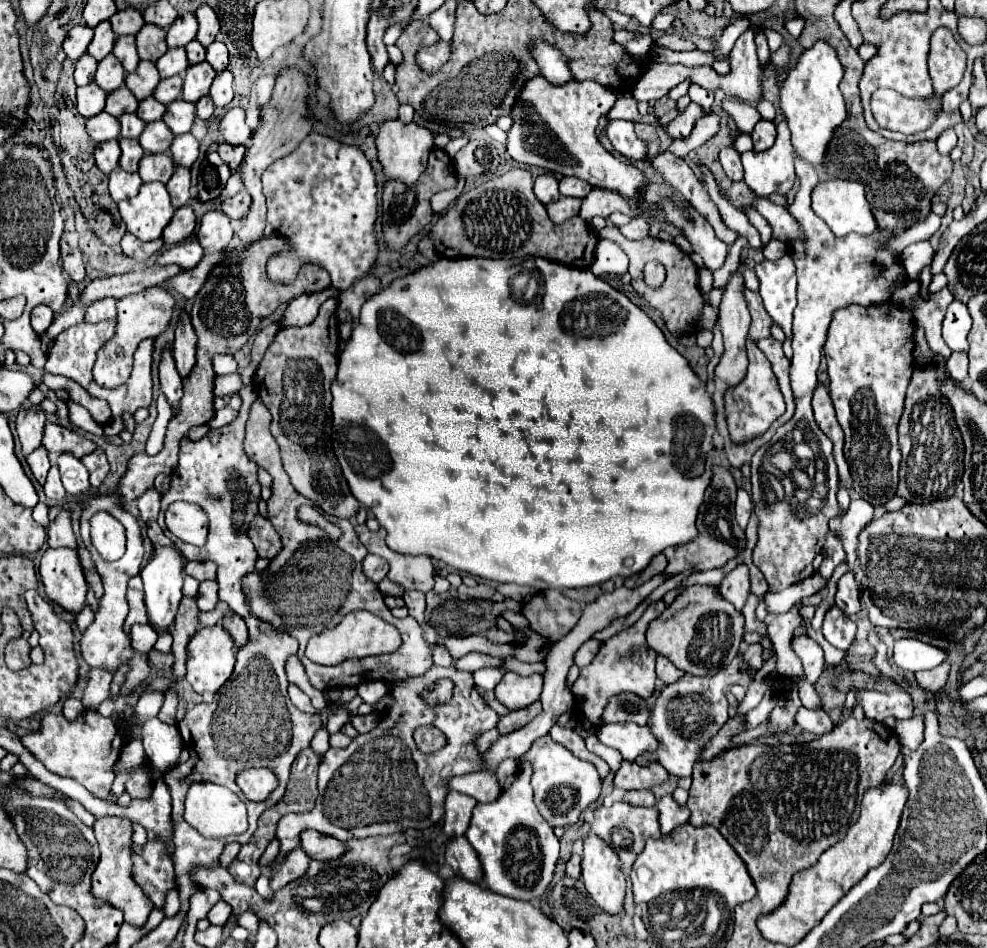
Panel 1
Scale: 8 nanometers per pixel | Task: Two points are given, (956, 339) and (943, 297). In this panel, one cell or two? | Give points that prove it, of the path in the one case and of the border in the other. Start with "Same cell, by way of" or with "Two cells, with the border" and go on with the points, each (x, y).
Two cells, with the border (953, 351), (950, 350), (950, 347), (946, 344), (946, 341), (942, 338), (941, 329), (948, 306), (955, 299)

